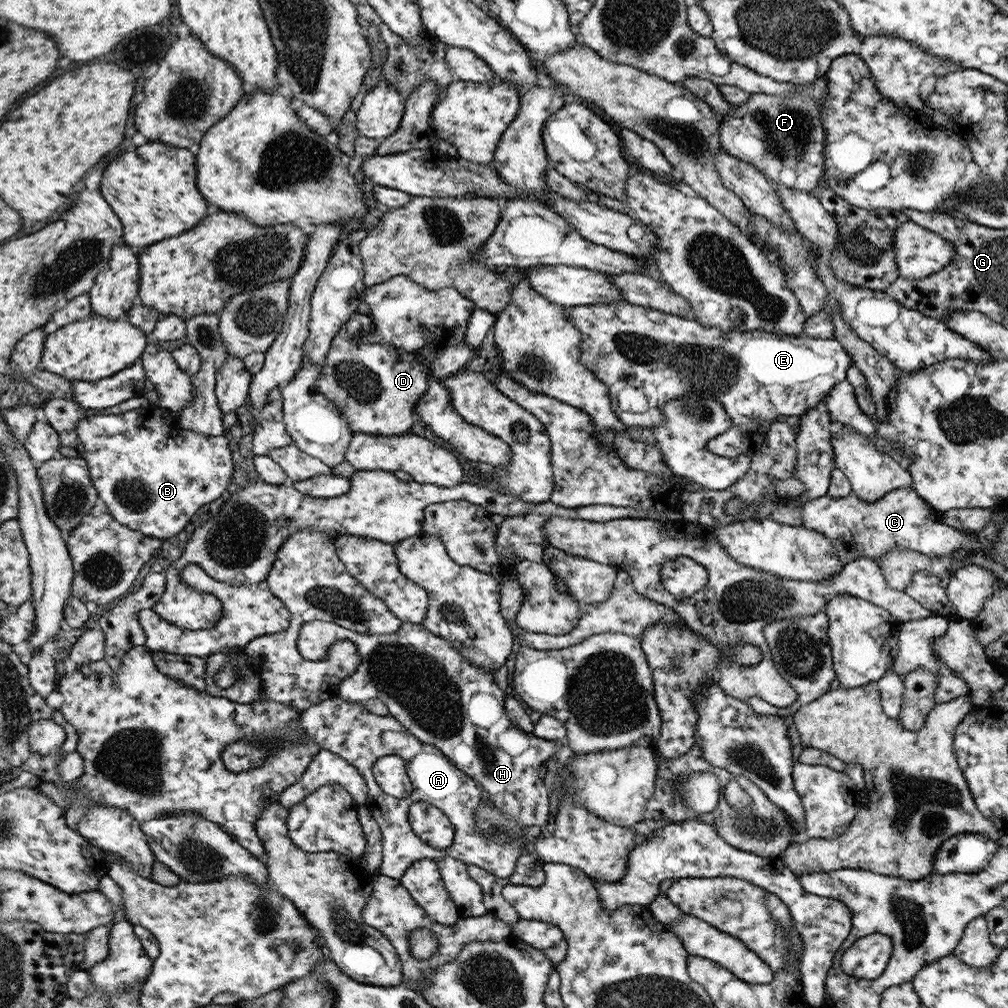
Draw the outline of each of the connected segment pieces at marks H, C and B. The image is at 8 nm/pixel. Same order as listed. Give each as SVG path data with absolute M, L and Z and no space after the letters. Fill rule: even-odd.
M309 621L301 628L298 646L306 660L318 662L325 658L330 646L344 639L356 645L361 664L358 665L356 675L344 681L343 687L339 689L340 697L359 703L370 699L381 700L388 707L389 714L397 718L405 730L424 744L441 749L454 765L485 789L491 803L498 810L524 826L546 825L550 816L550 796L544 788L545 783L538 778L538 768L564 743L566 745L566 741L548 742L542 737L536 738L533 732L527 733L514 725L505 711L507 694L486 667L470 663L464 652L452 648L448 640L428 632L422 623L403 622L400 630L392 635L372 636L347 630L335 622Z
M902 487L887 492L882 500L872 504L860 500L852 490L849 496L834 500L830 496L822 496L802 507L802 525L808 530L820 532L834 546L842 566L858 560L860 556L880 562L882 555L890 549L904 550L909 554L922 554L928 558L952 557L959 550L979 552L982 550L977 538L968 536L946 525L943 518L934 518L930 511L935 509L928 504L914 489Z
M152 402L149 405L141 406L136 410L125 412L124 414L112 411L106 415L94 415L85 418L80 421L78 432L87 450L83 454L83 457L89 460L94 484L97 485L100 498L106 501L106 505L110 506L110 511L112 511L114 517L118 518L126 527L144 532L147 536L157 537L158 539L170 540L172 536L178 536L184 530L184 526L190 522L190 519L195 516L200 508L203 508L206 504L210 504L210 502L214 502L214 500L218 500L222 496L222 493L226 490L231 478L235 474L235 463L233 462L233 456L228 446L228 439L223 434L220 436L206 436L204 433L187 429L179 424L179 417L176 414L170 409L161 407L157 402Z

